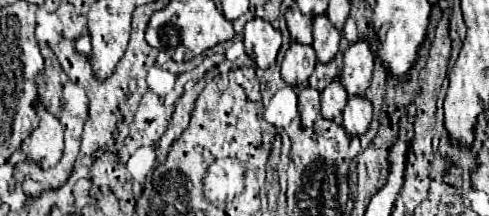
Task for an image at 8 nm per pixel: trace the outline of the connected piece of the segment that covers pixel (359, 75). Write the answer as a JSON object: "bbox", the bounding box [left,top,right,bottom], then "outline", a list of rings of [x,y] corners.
{"bbox":[340,39,374,95],"outline":[[[358,39],[344,51],[344,67],[340,73],[340,81],[346,87],[348,95],[362,95],[372,77],[374,69],[374,53],[366,39]]]}

